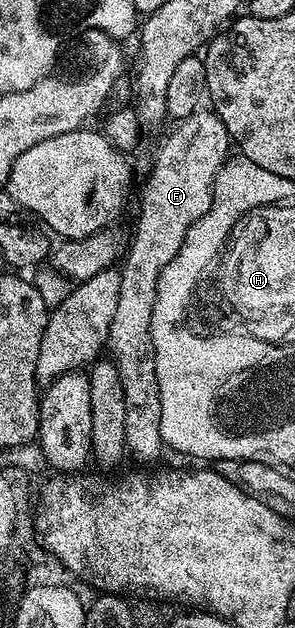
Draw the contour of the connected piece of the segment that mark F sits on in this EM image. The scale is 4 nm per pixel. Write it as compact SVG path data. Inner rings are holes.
M200 108L176 126L179 127L160 144L151 175L147 178L135 239L130 239L119 270L121 296L117 296L117 313L113 316L113 324L109 324L106 345L110 361L115 363L121 376L121 388L125 388L125 444L128 451L139 458L155 458L165 450L159 427L161 396L157 388L155 349L151 339L151 317L159 277L163 265L177 256L187 230L211 207L215 174L228 161L230 150L233 150L225 124L221 124L210 109Z

